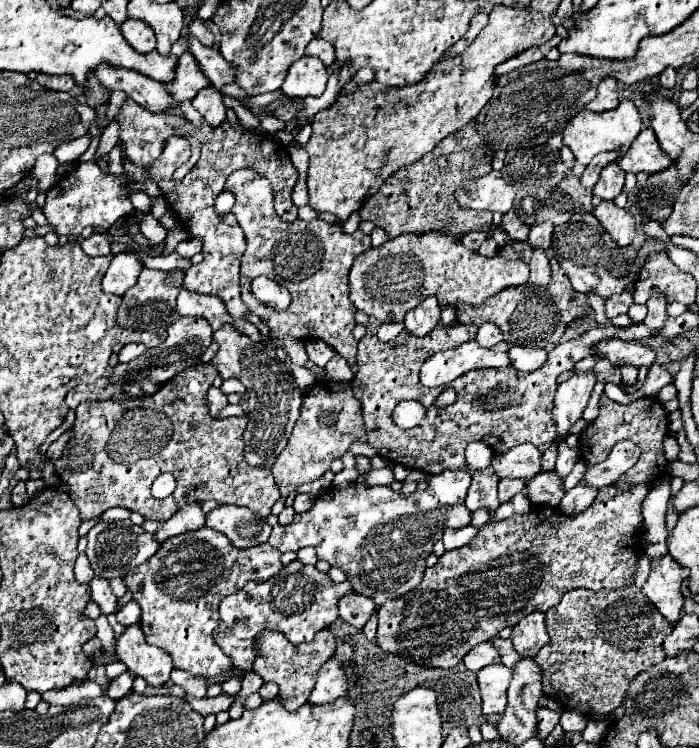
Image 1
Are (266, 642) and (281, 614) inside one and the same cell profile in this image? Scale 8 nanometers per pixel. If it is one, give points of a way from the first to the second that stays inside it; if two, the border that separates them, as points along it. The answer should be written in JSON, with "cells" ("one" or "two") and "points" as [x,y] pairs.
{"cells":"two","points":[[252,670],[253,661],[256,657],[254,642],[261,631],[277,630],[283,632],[287,639],[295,645],[311,642],[313,639]]}

